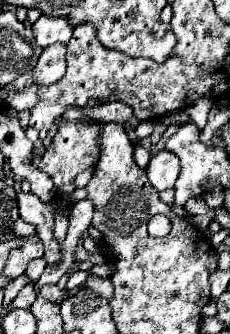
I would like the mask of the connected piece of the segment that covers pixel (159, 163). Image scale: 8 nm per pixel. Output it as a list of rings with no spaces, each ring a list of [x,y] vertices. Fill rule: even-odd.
[[[159,151],[149,161],[145,173],[157,191],[171,189],[179,177],[179,159],[169,151]]]

